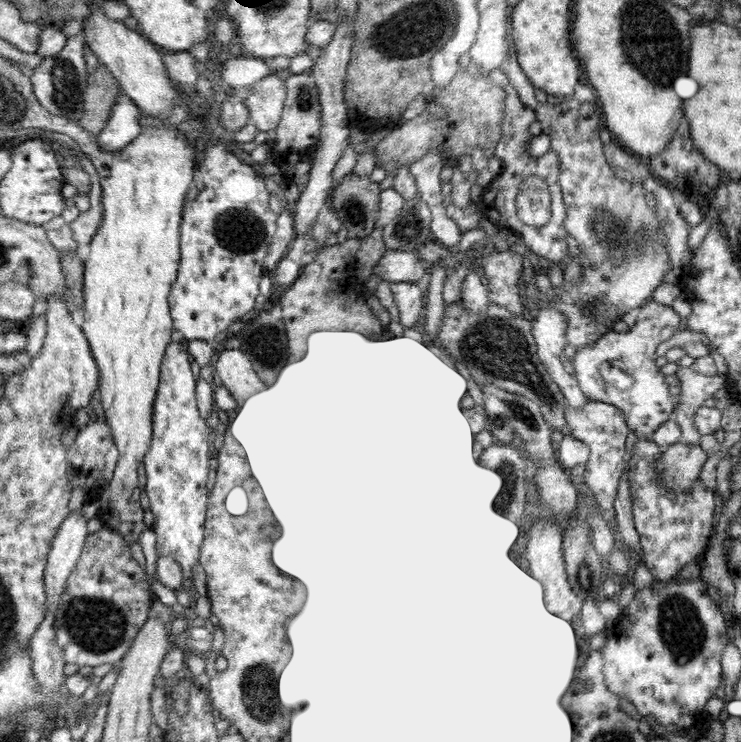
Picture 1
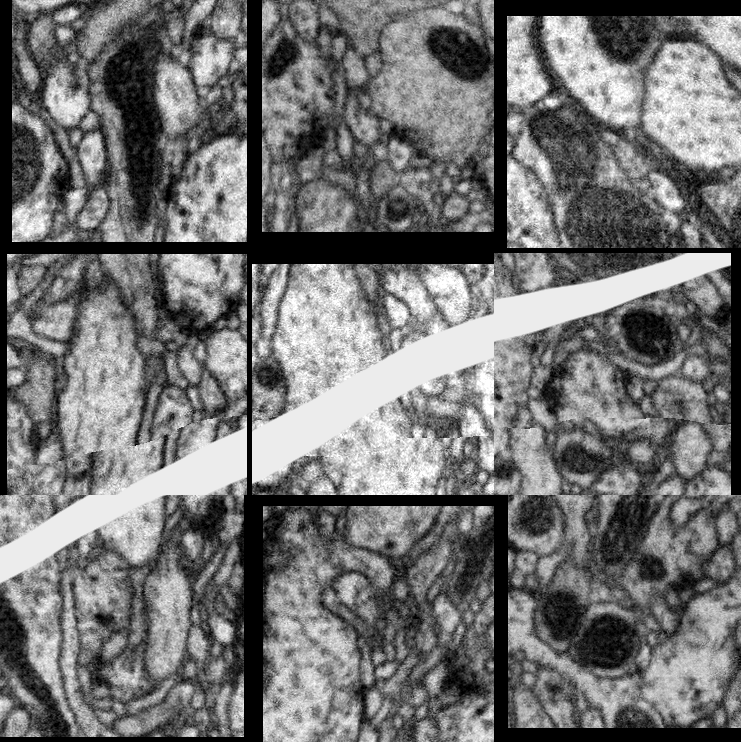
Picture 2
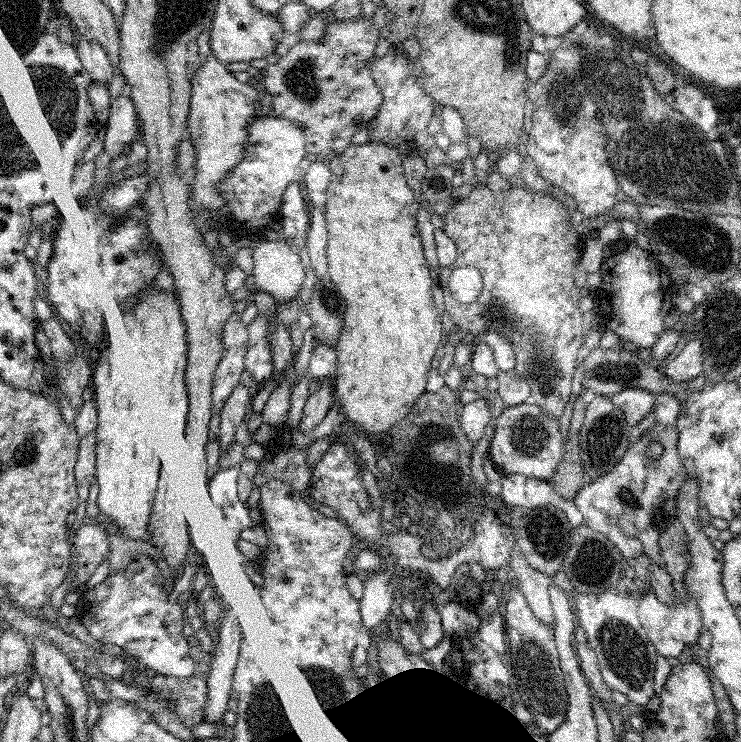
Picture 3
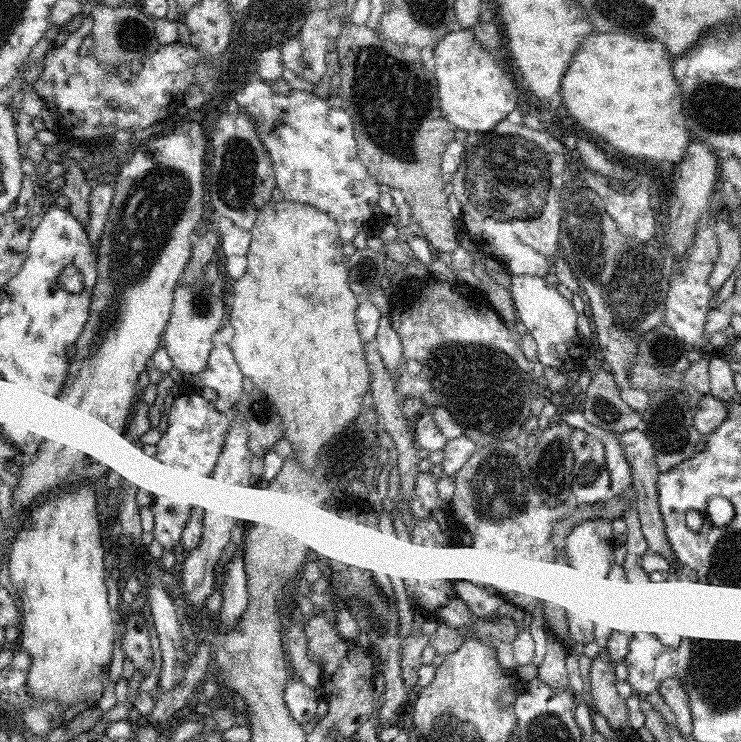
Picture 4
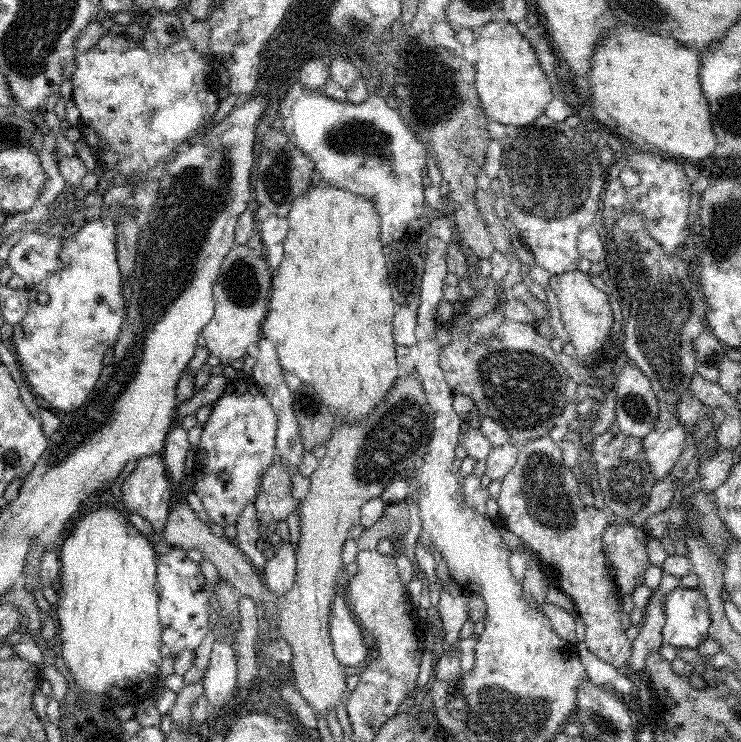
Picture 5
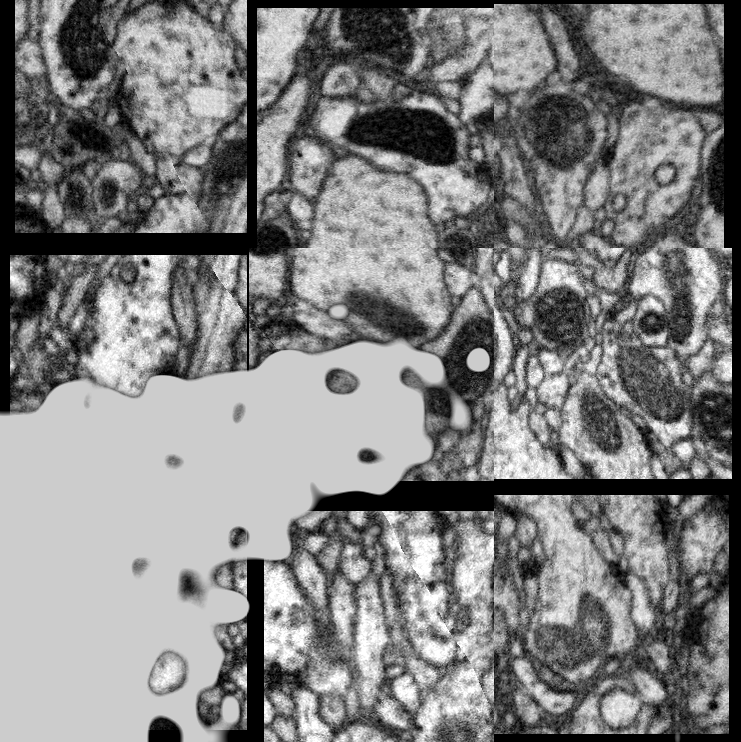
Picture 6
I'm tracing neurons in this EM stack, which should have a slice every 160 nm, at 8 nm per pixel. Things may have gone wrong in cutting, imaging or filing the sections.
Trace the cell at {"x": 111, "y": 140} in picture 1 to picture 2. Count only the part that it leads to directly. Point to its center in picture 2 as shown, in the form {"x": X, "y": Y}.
{"x": 93, "y": 152}

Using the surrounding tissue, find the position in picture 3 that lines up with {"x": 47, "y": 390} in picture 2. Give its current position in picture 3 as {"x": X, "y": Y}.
{"x": 82, "y": 353}

